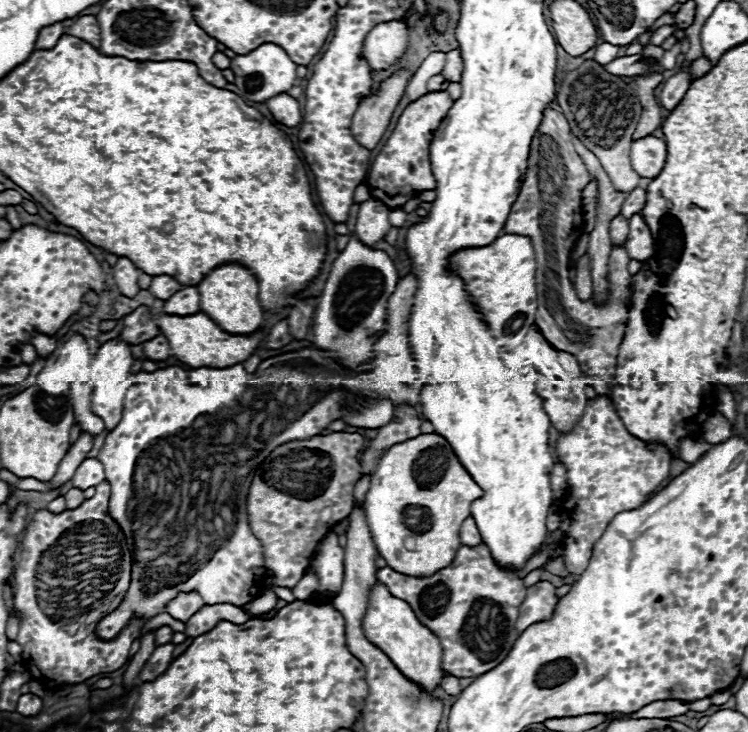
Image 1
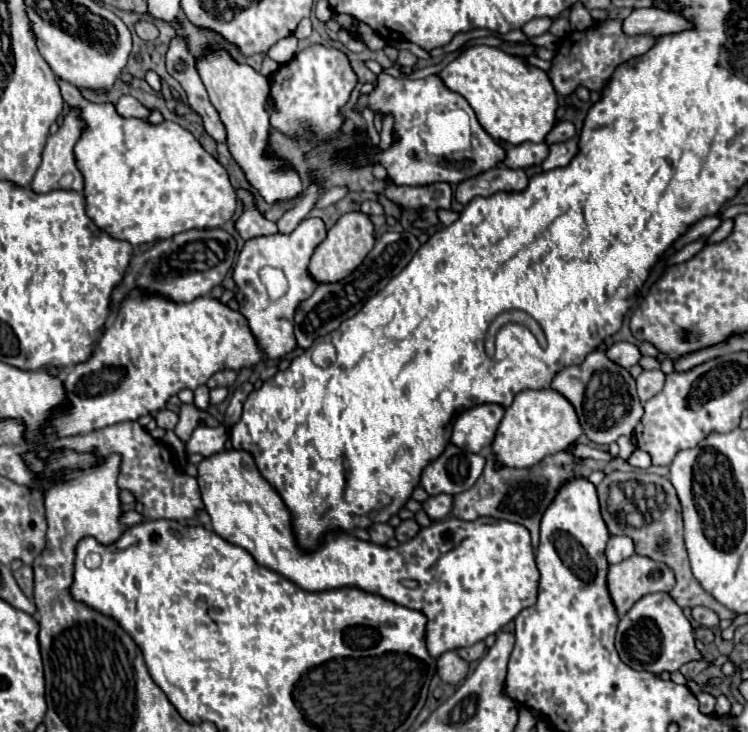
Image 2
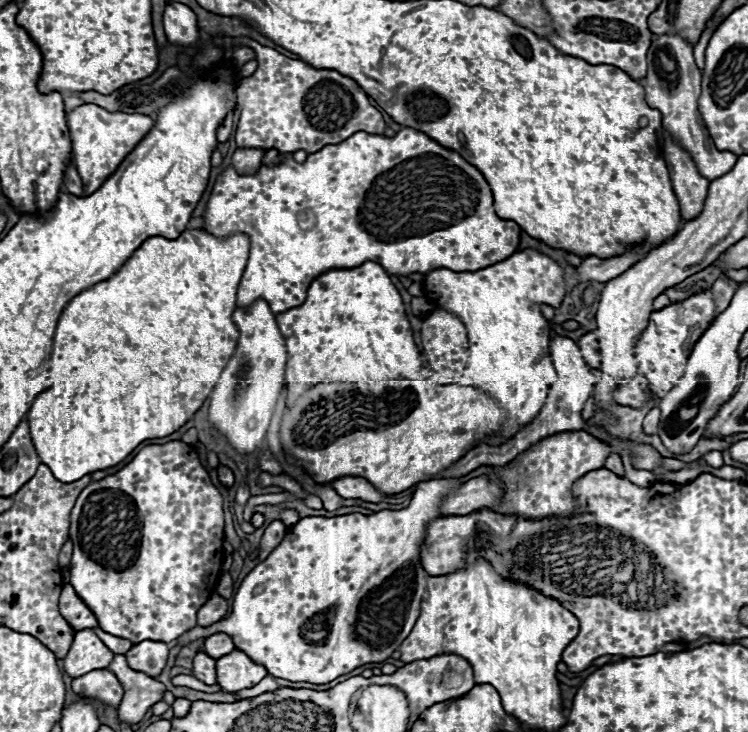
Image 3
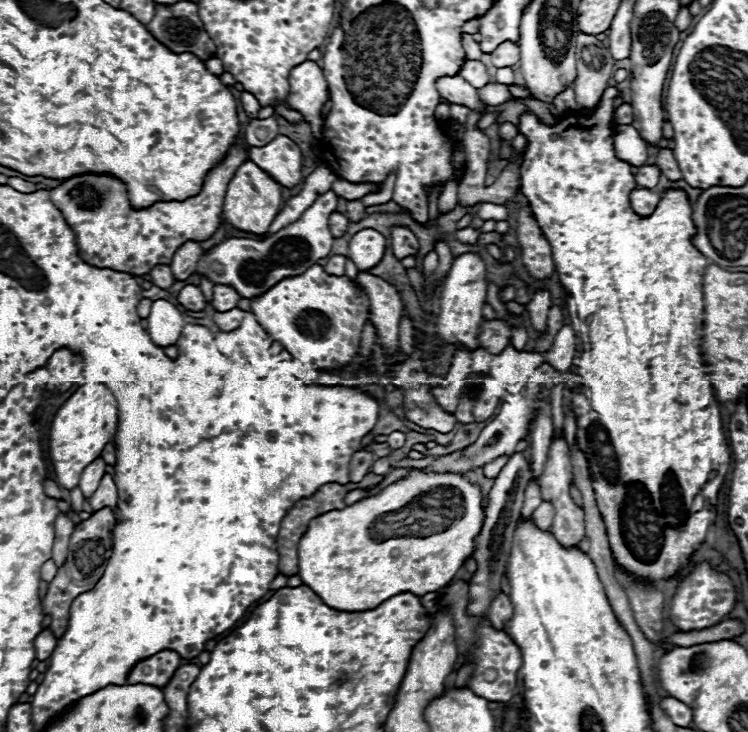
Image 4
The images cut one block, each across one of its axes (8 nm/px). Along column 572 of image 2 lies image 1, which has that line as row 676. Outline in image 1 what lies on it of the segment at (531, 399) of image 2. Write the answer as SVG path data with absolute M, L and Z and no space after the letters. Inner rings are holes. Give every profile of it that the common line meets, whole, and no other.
M376 582L370 590L368 596L368 610L362 620L362 628L366 638L376 644L390 660L396 664L396 668L404 674L410 676L410 680L422 684L428 692L432 692L440 680L444 678L442 670L442 646L438 636L428 630L420 620L416 618L412 606L406 600L400 600L388 592L388 588L382 582Z

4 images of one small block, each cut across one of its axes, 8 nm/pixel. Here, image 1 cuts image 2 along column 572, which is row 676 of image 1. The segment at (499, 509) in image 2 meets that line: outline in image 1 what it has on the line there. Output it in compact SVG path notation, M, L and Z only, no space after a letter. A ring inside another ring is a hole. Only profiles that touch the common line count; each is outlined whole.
M484 542L478 546L462 544L454 560L432 576L406 576L392 568L382 568L376 578L390 588L392 596L406 600L418 620L440 638L446 674L476 678L498 666L518 638L514 624L526 588L514 570L496 564Z

